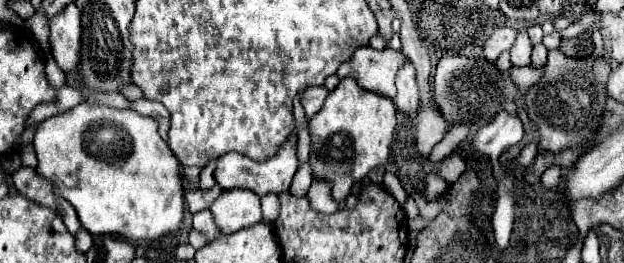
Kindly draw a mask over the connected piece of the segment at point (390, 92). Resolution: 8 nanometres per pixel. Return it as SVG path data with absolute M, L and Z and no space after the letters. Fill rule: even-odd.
M359 47L351 61L343 63L337 71L339 77L355 77L363 89L381 93L385 97L395 97L395 75L401 65L405 65L405 53L395 49L377 51L373 47Z

